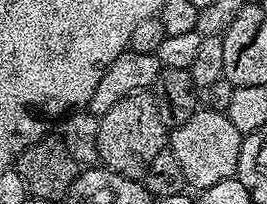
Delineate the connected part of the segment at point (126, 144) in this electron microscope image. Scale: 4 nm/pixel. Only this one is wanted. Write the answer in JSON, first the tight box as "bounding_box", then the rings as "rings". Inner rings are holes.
{"bounding_box":[97,93,167,180],"rings":[[[149,93],[128,95],[115,109],[108,111],[99,119],[99,141],[97,158],[110,171],[125,175],[129,179],[140,180],[147,165],[155,158],[155,153],[166,150],[167,123],[163,118],[159,103]]]}

